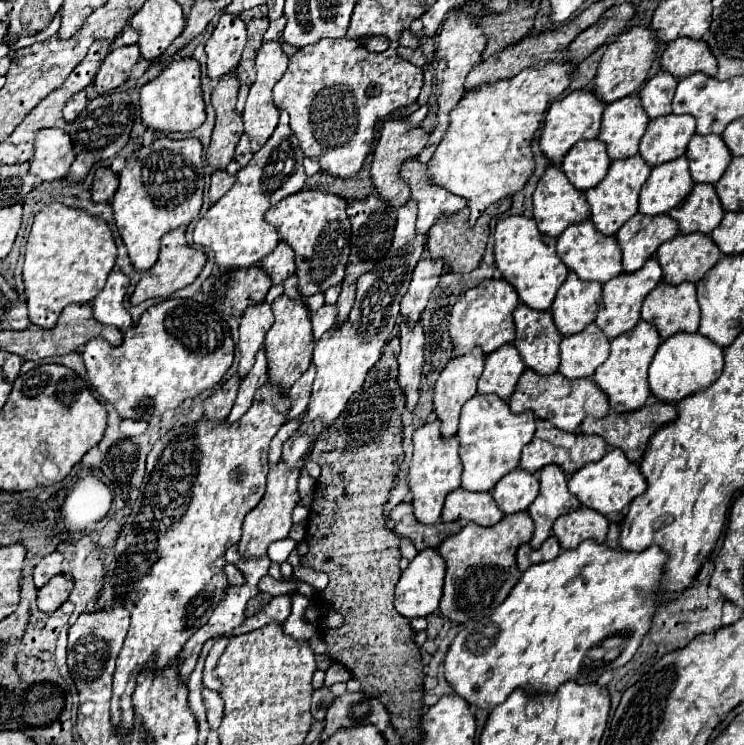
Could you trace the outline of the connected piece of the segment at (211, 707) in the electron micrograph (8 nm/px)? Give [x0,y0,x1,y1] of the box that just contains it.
[201,686,223,728]

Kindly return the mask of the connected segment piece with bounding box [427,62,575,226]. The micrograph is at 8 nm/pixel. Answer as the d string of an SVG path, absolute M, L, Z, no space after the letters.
M569 62L539 64L519 72L511 80L481 86L451 110L449 128L427 164L427 178L467 200L467 208L471 210L469 226L475 226L489 204L505 196L515 196L525 188L535 168L531 140L549 104L569 86L573 68L575 64Z

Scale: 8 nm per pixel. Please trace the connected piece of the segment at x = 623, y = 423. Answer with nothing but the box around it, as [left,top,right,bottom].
[581,400,677,462]

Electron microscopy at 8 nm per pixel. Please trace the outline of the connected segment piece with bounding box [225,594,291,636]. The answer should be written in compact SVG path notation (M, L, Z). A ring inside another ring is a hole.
M283 594L283 596L275 596L259 614L247 618L247 622L243 624L243 630L235 630L231 634L225 634L225 636L233 636L233 634L245 634L245 632L251 632L255 628L261 628L269 622L285 622L291 614L291 596Z

